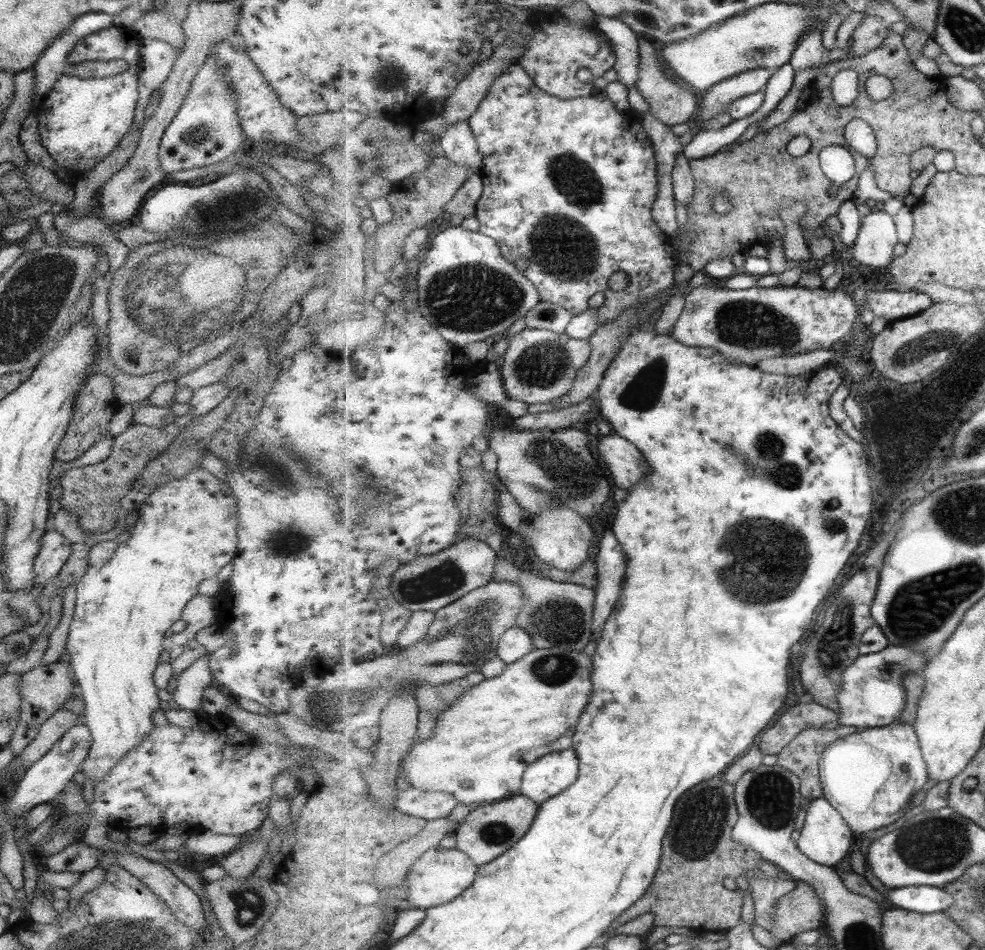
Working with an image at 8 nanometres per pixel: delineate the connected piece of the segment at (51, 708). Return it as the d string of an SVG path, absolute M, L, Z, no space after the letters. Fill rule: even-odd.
M58 660L52 664L35 666L21 675L21 679L19 679L19 696L21 696L19 720L7 744L13 756L19 755L23 748L27 746L27 743L35 738L43 721L51 717L57 710L60 710L67 699L73 697L75 692L73 681L73 670L70 664Z

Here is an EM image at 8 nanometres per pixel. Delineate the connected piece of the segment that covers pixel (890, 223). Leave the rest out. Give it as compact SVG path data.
M878 211L863 218L860 235L848 255L871 268L887 268L895 260L893 252L897 244L899 236L893 216Z

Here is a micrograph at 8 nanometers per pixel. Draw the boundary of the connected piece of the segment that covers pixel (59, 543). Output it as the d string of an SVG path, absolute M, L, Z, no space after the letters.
M54 530L45 531L32 560L32 584L41 588L63 568L70 553L70 542Z

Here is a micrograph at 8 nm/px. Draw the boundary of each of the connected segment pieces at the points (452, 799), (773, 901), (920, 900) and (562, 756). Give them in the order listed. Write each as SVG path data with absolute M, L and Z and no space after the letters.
M398 776L395 780L396 790L396 810L403 814L424 818L426 821L437 820L438 818L447 818L453 808L460 804L456 796L448 792L424 791L413 788L405 776Z
M757 874L752 876L750 886L756 904L757 925L771 932L775 925L773 915L776 913L780 899L796 887L795 880L785 874L777 878Z
M933 886L890 889L887 897L897 908L919 913L943 913L956 903L949 892Z
M573 747L542 756L530 765L525 772L522 794L539 804L573 787L580 776L579 755Z

